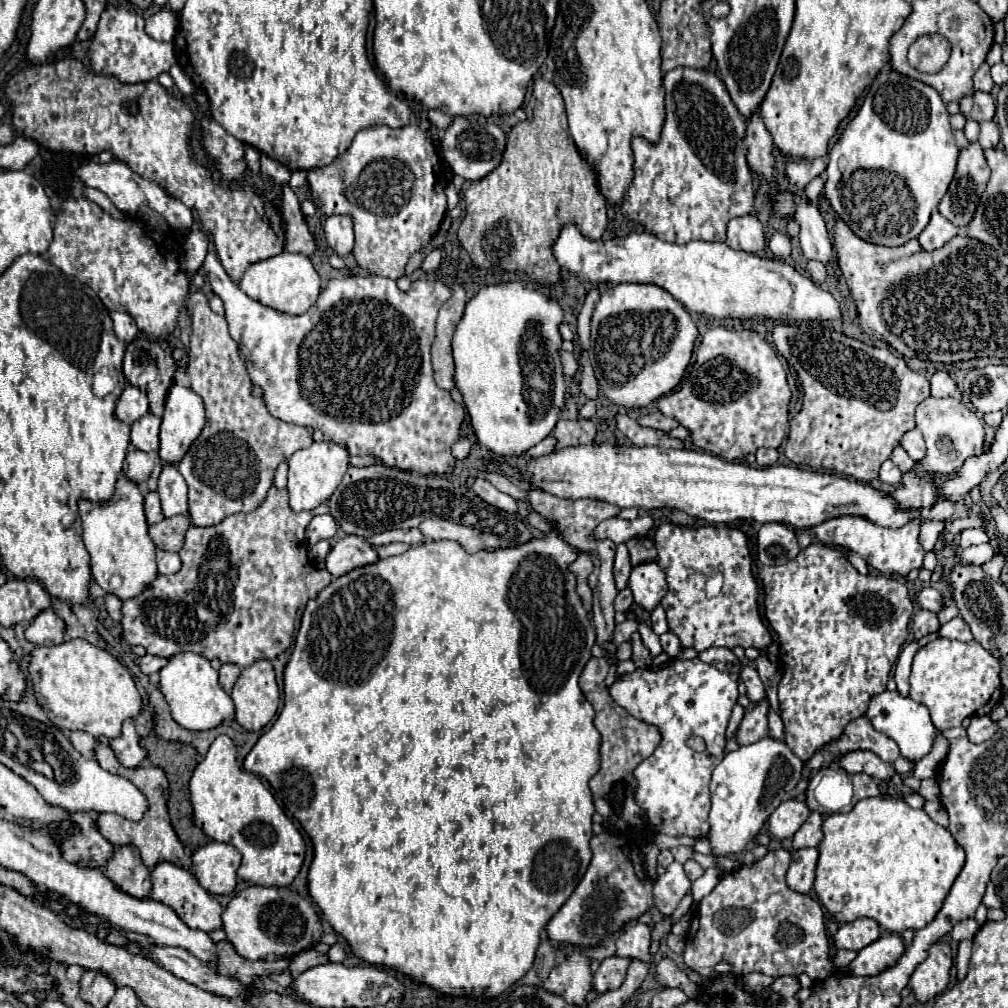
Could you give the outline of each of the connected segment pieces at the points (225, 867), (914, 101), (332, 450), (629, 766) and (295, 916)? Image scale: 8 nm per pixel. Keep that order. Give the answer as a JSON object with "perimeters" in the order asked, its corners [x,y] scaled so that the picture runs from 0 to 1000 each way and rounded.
{"perimeters":[[[[207,835],[191,849],[191,867],[207,887],[229,887],[235,877],[239,847],[229,837]]],[[[888,69],[874,71],[866,79],[856,105],[822,151],[818,196],[852,236],[874,244],[894,244],[910,236],[920,224],[924,208],[938,194],[945,179],[949,155],[951,149],[941,125],[939,105],[930,89]]],[[[311,438],[307,444],[295,446],[287,454],[287,476],[285,476],[285,490],[287,502],[293,508],[311,506],[322,496],[328,494],[332,484],[338,480],[342,468],[346,464],[346,448],[334,438]]],[[[586,653],[576,671],[574,671],[574,683],[578,685],[580,692],[586,696],[586,700],[590,702],[590,722],[596,726],[598,736],[596,736],[596,762],[594,766],[584,774],[586,786],[590,792],[602,790],[606,780],[614,774],[622,774],[628,778],[628,764],[632,762],[632,758],[636,758],[640,752],[644,752],[648,748],[648,744],[654,740],[654,722],[650,722],[648,718],[642,718],[638,714],[628,712],[620,702],[616,702],[614,698],[610,698],[610,694],[604,690],[602,687],[602,679],[600,673],[604,669],[604,657],[600,653]]],[[[247,879],[231,889],[221,905],[221,923],[233,944],[245,952],[277,952],[287,950],[307,938],[313,938],[318,929],[318,913],[309,895],[287,881]]]]}

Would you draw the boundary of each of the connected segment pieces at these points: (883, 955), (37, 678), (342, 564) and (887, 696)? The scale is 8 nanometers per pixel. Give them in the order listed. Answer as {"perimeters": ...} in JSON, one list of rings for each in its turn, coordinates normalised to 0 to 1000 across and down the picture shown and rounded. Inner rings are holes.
{"perimeters":[[[[874,927],[872,933],[854,940],[848,952],[842,956],[842,964],[848,968],[870,968],[878,960],[886,958],[896,946],[898,937],[890,927]]],[[[74,633],[57,641],[35,641],[29,669],[37,698],[61,724],[82,724],[94,732],[116,732],[120,718],[140,706],[140,692],[128,665],[86,635]]],[[[356,532],[338,534],[324,552],[324,565],[330,573],[336,573],[352,563],[372,560],[376,556],[374,548]]],[[[878,685],[872,690],[864,692],[864,700],[860,700],[858,710],[864,712],[864,718],[868,724],[880,728],[884,734],[890,736],[896,752],[900,752],[904,756],[912,756],[916,750],[920,750],[924,746],[930,724],[924,716],[924,710],[922,710],[922,704],[918,698],[912,698],[912,696],[904,694],[902,690],[894,690],[892,685]]]]}

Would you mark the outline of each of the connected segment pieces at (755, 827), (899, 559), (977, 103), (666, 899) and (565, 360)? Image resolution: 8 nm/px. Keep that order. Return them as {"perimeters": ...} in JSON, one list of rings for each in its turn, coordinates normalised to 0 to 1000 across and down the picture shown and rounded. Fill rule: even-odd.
{"perimeters":[[[[757,732],[753,736],[733,740],[733,744],[723,746],[717,756],[707,764],[707,772],[703,778],[705,786],[705,806],[703,806],[703,827],[701,833],[705,837],[705,847],[711,851],[723,849],[723,847],[733,847],[741,841],[741,837],[753,827],[757,817],[763,813],[765,806],[777,796],[779,788],[791,780],[795,774],[797,766],[797,756],[785,746],[785,742],[779,736]]],[[[834,512],[834,514],[818,516],[816,520],[813,520],[809,524],[809,534],[814,540],[840,544],[852,550],[862,562],[866,562],[878,571],[884,571],[884,569],[900,571],[906,563],[914,563],[916,550],[918,550],[918,546],[912,540],[912,522],[914,522],[912,516],[904,516],[896,524],[884,526],[884,524],[868,522],[860,514],[854,514],[854,512]]],[[[967,91],[965,93],[965,111],[963,117],[969,121],[979,121],[985,119],[987,115],[987,99],[979,91]]],[[[668,855],[662,865],[648,877],[648,897],[658,909],[666,909],[684,883],[686,875],[678,865],[678,857]]],[[[555,347],[555,353],[557,353],[557,361],[559,361],[561,373],[568,373],[568,371],[574,367],[572,355],[570,355],[566,349],[561,349],[561,347]]]]}

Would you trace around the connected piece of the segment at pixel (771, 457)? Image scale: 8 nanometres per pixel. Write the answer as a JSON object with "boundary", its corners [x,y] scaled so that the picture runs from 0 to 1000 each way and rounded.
{"boundary":[[[753,444],[753,446],[749,448],[749,452],[751,452],[751,460],[759,464],[759,462],[767,462],[767,460],[771,458],[773,448],[771,448],[769,444]]]}

